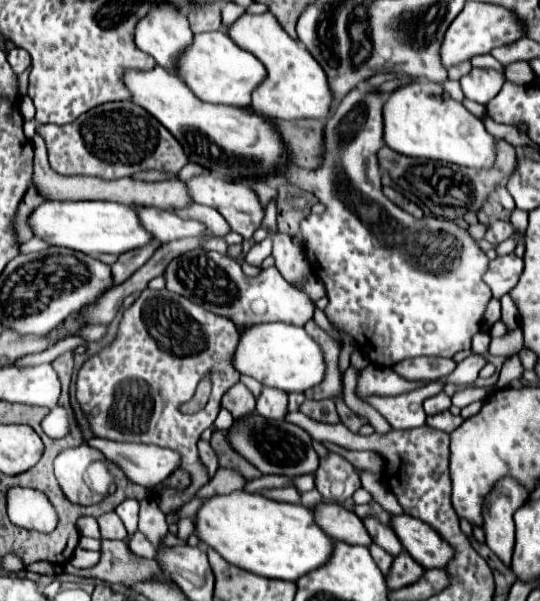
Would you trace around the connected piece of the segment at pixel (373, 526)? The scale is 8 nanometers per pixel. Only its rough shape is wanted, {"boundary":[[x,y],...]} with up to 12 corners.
{"boundary":[[373,514],[365,526],[375,536],[375,544],[397,556],[401,542],[391,526],[381,524]]}

